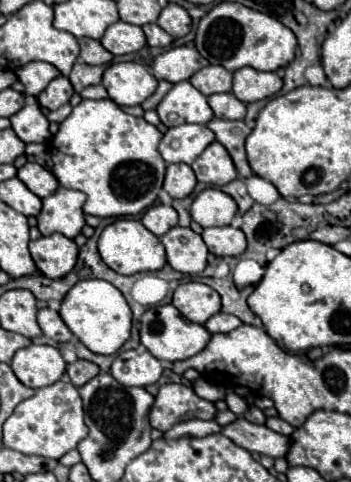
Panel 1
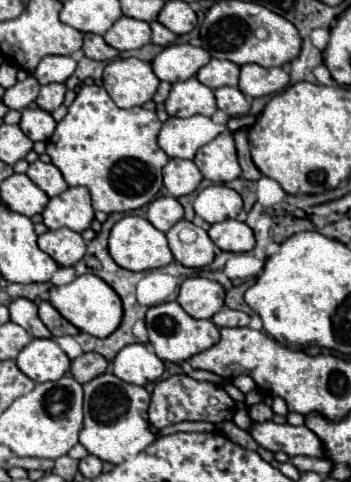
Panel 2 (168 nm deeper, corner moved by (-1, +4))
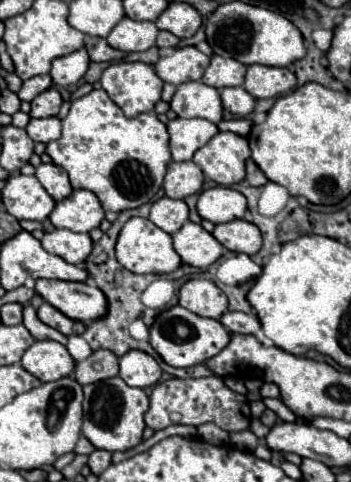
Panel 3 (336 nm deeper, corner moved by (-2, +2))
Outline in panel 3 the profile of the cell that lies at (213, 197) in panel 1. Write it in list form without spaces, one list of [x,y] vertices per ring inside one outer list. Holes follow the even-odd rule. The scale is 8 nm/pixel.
[[[212,187],[200,193],[196,207],[202,219],[218,225],[242,219],[246,211],[246,197],[230,187]]]

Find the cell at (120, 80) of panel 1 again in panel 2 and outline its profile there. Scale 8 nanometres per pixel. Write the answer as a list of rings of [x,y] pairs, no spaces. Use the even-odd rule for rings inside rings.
[[[115,59],[103,71],[103,87],[121,109],[139,107],[153,99],[159,79],[141,59]]]

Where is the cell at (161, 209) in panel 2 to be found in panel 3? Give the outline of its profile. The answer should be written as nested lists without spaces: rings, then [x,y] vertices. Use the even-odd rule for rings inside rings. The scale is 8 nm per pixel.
[[[162,197],[152,205],[148,219],[162,231],[174,235],[188,221],[188,205],[180,199]]]

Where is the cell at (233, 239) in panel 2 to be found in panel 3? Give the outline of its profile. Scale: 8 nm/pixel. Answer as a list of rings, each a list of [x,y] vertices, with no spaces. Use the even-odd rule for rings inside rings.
[[[234,219],[228,223],[220,223],[214,227],[212,235],[218,243],[222,243],[228,251],[254,255],[262,247],[260,231],[254,223],[248,223],[244,219]]]

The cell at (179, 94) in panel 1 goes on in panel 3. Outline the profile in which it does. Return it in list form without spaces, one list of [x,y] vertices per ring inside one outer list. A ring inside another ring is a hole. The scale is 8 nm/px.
[[[188,81],[178,85],[170,109],[178,117],[202,117],[212,123],[222,119],[222,101],[218,89],[202,83],[202,81]]]

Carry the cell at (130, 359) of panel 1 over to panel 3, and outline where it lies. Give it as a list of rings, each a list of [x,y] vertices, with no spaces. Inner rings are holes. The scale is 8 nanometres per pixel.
[[[128,351],[120,357],[120,373],[130,387],[150,387],[160,381],[162,369],[154,357],[144,351]]]

